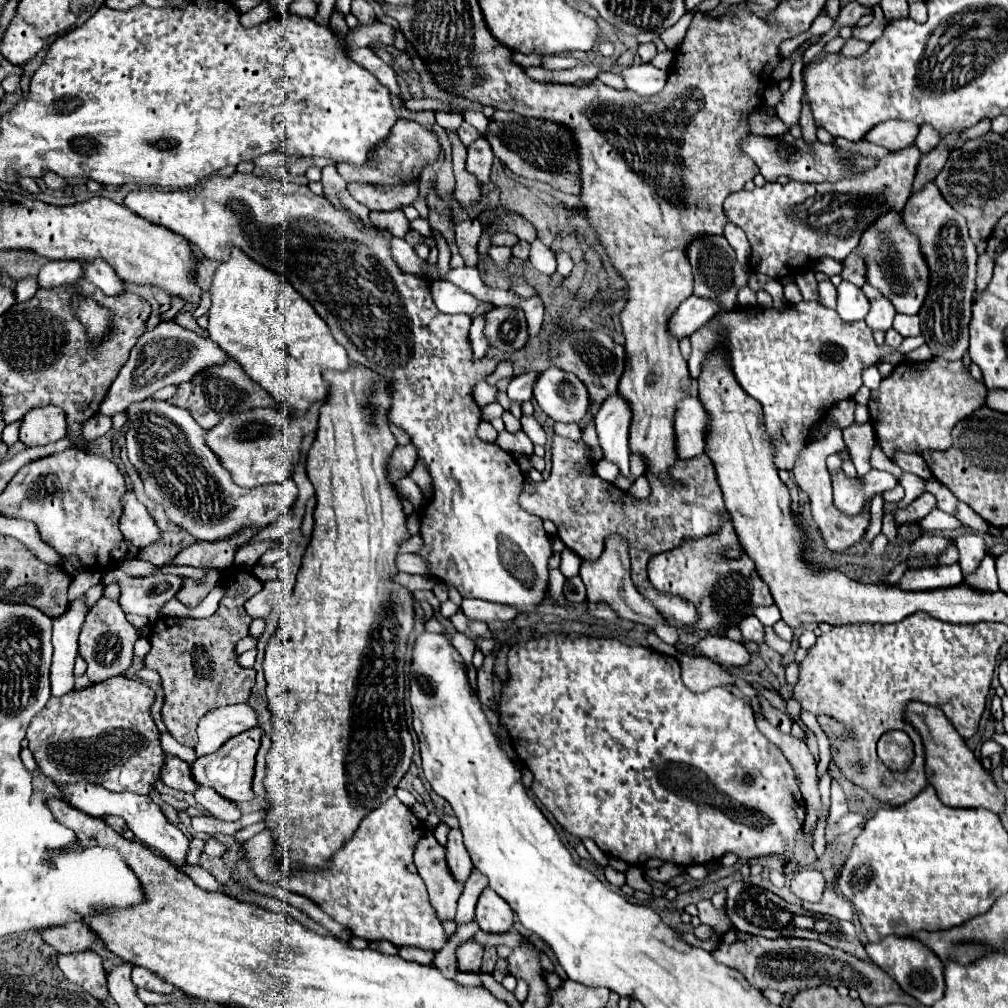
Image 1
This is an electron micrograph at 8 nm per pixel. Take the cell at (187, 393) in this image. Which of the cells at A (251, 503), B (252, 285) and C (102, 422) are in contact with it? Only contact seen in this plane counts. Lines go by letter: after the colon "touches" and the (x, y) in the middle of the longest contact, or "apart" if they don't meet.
A: touches (190, 412)
B: touches (257, 382)
C: apart

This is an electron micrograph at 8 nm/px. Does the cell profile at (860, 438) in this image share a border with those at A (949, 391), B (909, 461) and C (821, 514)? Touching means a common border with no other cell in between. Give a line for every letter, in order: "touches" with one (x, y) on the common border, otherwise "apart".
A: touches (872, 429)
B: apart
C: touches (843, 438)

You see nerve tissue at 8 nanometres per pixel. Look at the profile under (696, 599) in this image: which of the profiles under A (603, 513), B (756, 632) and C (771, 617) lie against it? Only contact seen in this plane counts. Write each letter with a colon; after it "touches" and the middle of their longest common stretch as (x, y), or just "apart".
A: touches (674, 595)
B: touches (745, 618)
C: touches (762, 606)

